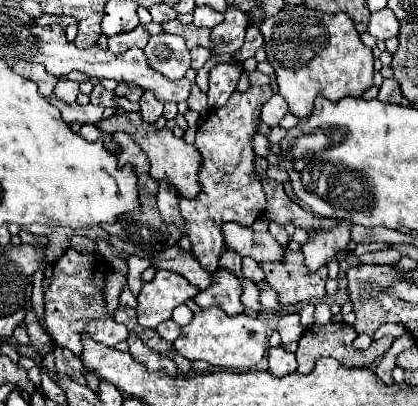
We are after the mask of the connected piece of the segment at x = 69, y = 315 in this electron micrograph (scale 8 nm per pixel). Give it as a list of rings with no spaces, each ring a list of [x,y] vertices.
[[[67,250],[53,266],[51,286],[45,290],[45,316],[43,328],[61,348],[69,348],[75,356],[81,354],[81,332],[87,332],[95,342],[105,346],[115,346],[129,338],[129,330],[109,318],[105,296],[103,296],[103,276],[105,262],[97,254],[81,254],[77,250]]]

